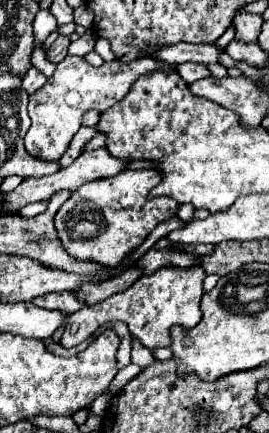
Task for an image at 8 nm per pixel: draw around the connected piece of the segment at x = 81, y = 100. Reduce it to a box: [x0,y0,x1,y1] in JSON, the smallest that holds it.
[23,55,177,161]

